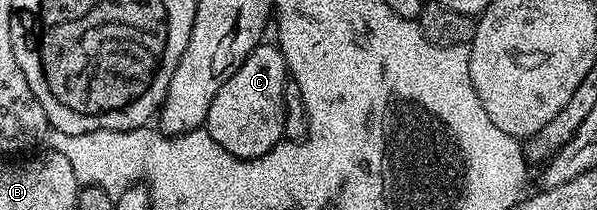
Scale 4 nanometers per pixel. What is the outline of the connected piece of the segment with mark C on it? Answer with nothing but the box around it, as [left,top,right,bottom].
[204,44,288,158]

